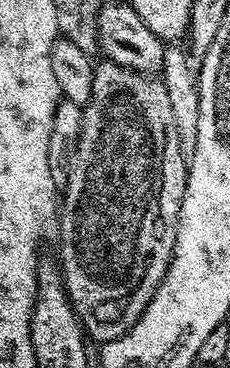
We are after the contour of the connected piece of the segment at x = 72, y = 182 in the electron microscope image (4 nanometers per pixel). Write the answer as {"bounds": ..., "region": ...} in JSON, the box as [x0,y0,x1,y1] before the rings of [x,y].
{"bounds":[57,59,188,345],"region":[[[103,59],[94,66],[92,75],[92,95],[87,105],[82,106],[82,125],[80,127],[79,141],[75,151],[70,156],[67,171],[67,188],[61,193],[61,208],[57,213],[57,230],[59,229],[59,257],[58,264],[64,279],[64,289],[71,301],[74,312],[80,319],[84,332],[91,338],[104,345],[113,339],[121,338],[128,333],[144,313],[144,307],[151,303],[157,287],[165,279],[167,268],[171,266],[177,227],[179,226],[179,212],[187,186],[188,160],[181,155],[180,144],[177,139],[176,121],[173,119],[172,104],[169,94],[162,80],[158,76],[138,73],[136,70],[126,69],[125,66],[115,65],[108,59]]]}

